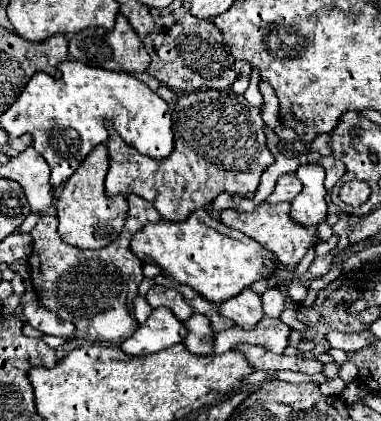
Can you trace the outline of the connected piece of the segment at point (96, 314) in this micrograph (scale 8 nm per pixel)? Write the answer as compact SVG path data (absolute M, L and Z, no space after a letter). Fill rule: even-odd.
M138 195L128 197L128 219L120 237L102 249L82 251L64 243L58 235L58 219L54 215L42 215L32 229L34 251L30 257L30 275L34 291L46 309L54 311L60 319L74 323L74 339L90 343L122 343L132 331L132 301L138 295L138 285L144 279L142 261L130 251L134 233L146 223L158 223L158 211Z

